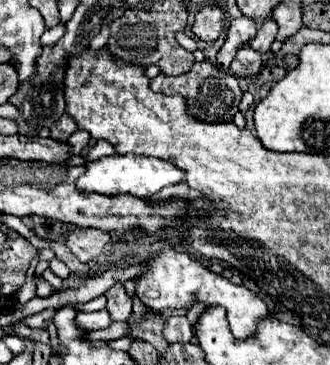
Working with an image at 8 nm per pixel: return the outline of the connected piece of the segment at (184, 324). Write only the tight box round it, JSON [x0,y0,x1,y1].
[163,315,193,343]

